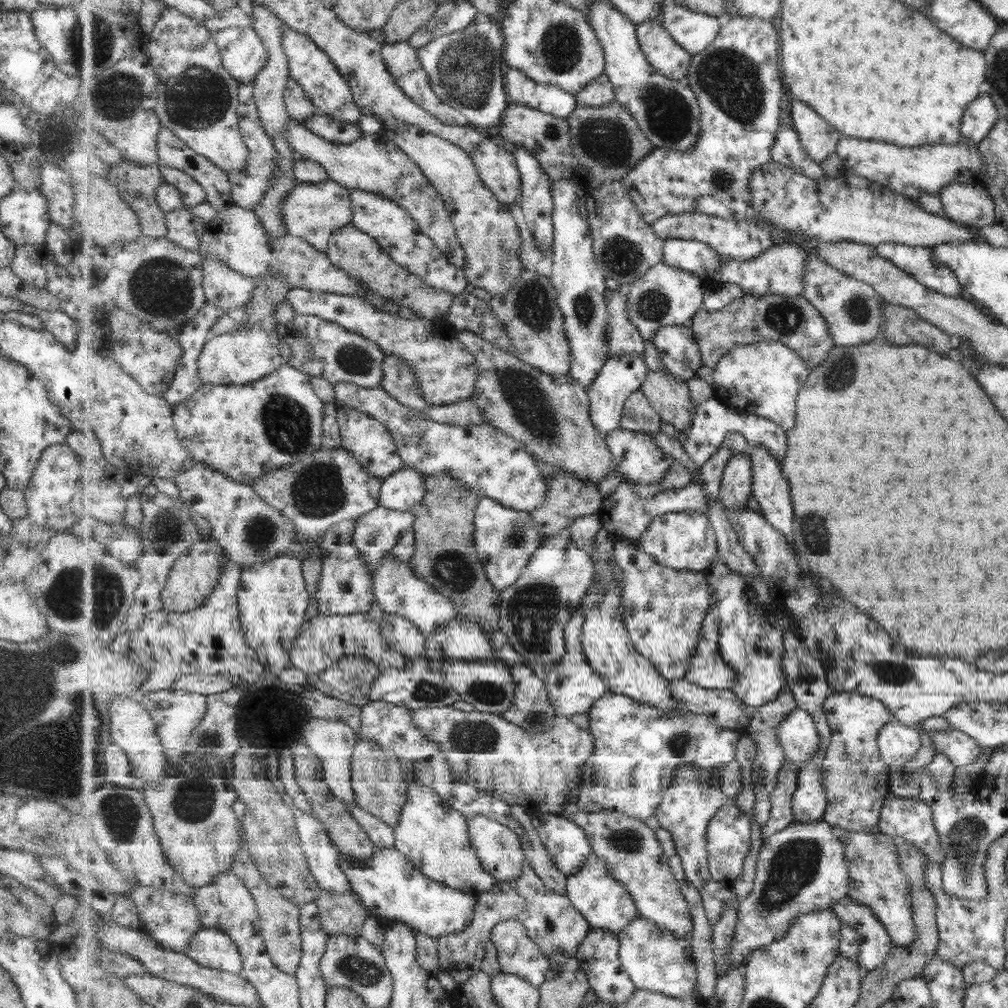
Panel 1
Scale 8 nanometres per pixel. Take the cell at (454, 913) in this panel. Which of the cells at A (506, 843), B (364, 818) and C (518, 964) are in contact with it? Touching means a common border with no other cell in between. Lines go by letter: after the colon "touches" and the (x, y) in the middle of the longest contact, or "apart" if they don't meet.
A: apart
B: touches (386, 848)
C: apart

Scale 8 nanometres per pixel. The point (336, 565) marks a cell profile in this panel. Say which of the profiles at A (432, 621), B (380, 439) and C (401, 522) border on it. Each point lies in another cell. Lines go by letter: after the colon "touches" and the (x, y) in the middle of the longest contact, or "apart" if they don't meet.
A: touches (373, 591)
B: apart
C: touches (364, 559)

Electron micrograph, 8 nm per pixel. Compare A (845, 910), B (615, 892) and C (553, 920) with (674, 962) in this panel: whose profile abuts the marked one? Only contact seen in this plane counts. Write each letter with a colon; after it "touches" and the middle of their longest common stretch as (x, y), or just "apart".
A: apart
B: touches (628, 925)
C: apart

